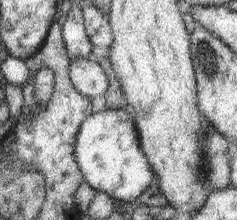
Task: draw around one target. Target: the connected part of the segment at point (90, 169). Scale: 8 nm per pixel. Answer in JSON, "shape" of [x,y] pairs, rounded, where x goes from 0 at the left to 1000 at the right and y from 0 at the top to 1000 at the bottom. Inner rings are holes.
{"shape":[[[464,495],[384,514],[333,577],[312,636],[312,714],[359,827],[405,868],[549,923],[591,914],[603,873],[658,800],[603,691],[565,536],[527,495]]]}

